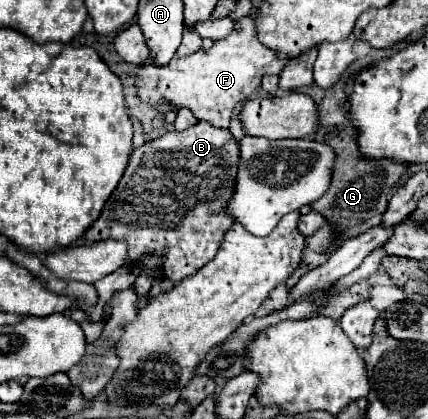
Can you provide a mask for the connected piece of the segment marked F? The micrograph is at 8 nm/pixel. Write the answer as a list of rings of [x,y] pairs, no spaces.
[[[241,17],[235,21],[233,31],[215,41],[209,49],[199,49],[193,55],[179,57],[175,55],[167,65],[157,67],[153,55],[149,55],[141,67],[133,71],[137,97],[149,105],[169,103],[175,109],[189,109],[197,119],[211,123],[213,127],[227,129],[231,123],[233,107],[249,99],[253,91],[259,89],[263,75],[279,75],[287,65],[287,59],[277,59],[275,51],[255,39],[253,17]]]

